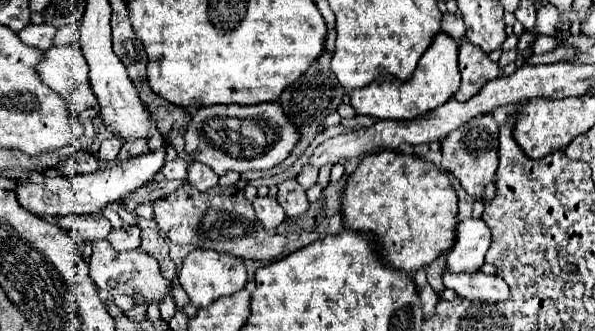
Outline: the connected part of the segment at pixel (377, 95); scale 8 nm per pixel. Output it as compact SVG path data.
M439 31L431 47L419 59L419 67L415 69L415 75L411 79L399 81L395 77L387 77L387 79L379 79L379 83L373 81L351 93L351 105L357 113L371 115L377 119L413 119L425 115L427 111L449 101L451 95L455 95L455 91L459 89L461 73L459 73L457 57L459 57L457 41L447 33Z

